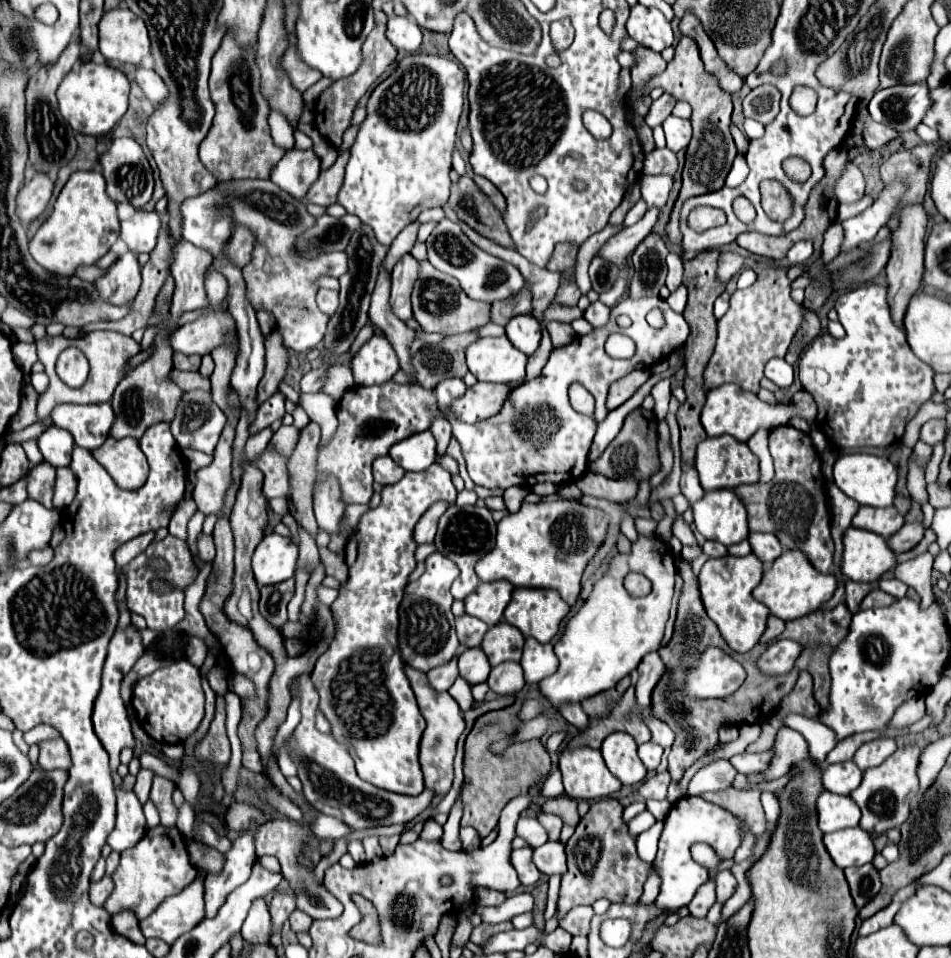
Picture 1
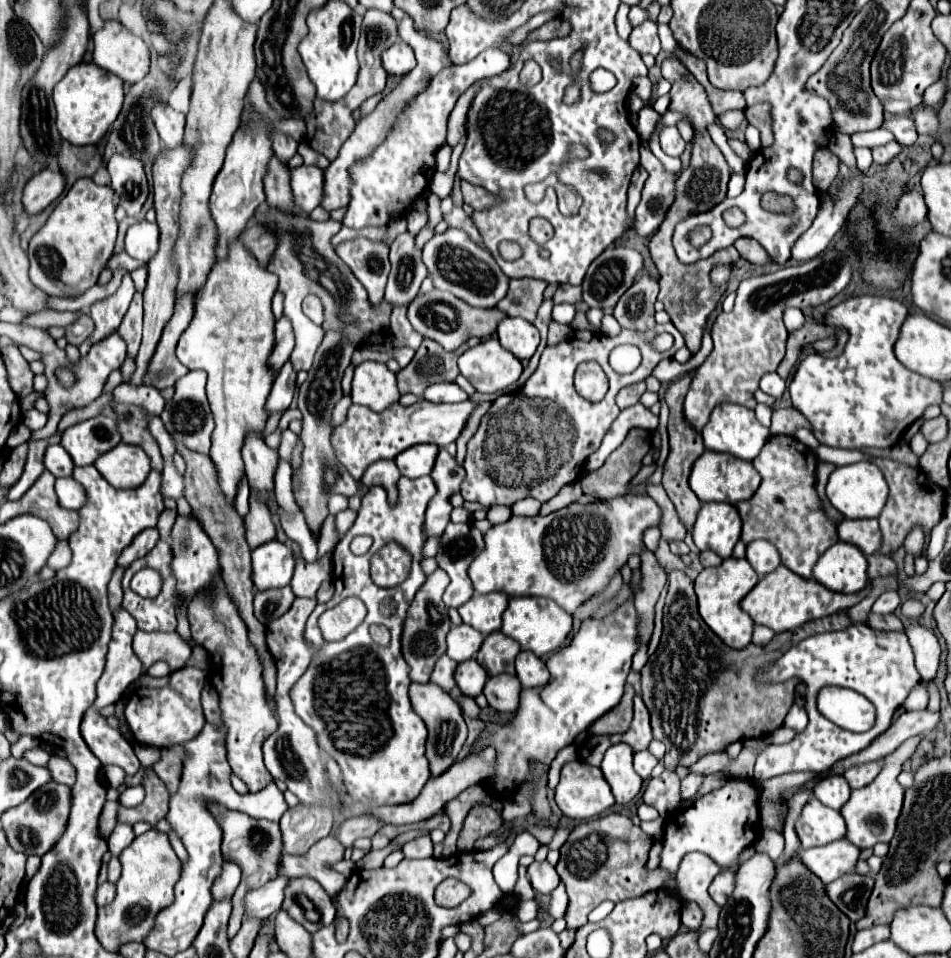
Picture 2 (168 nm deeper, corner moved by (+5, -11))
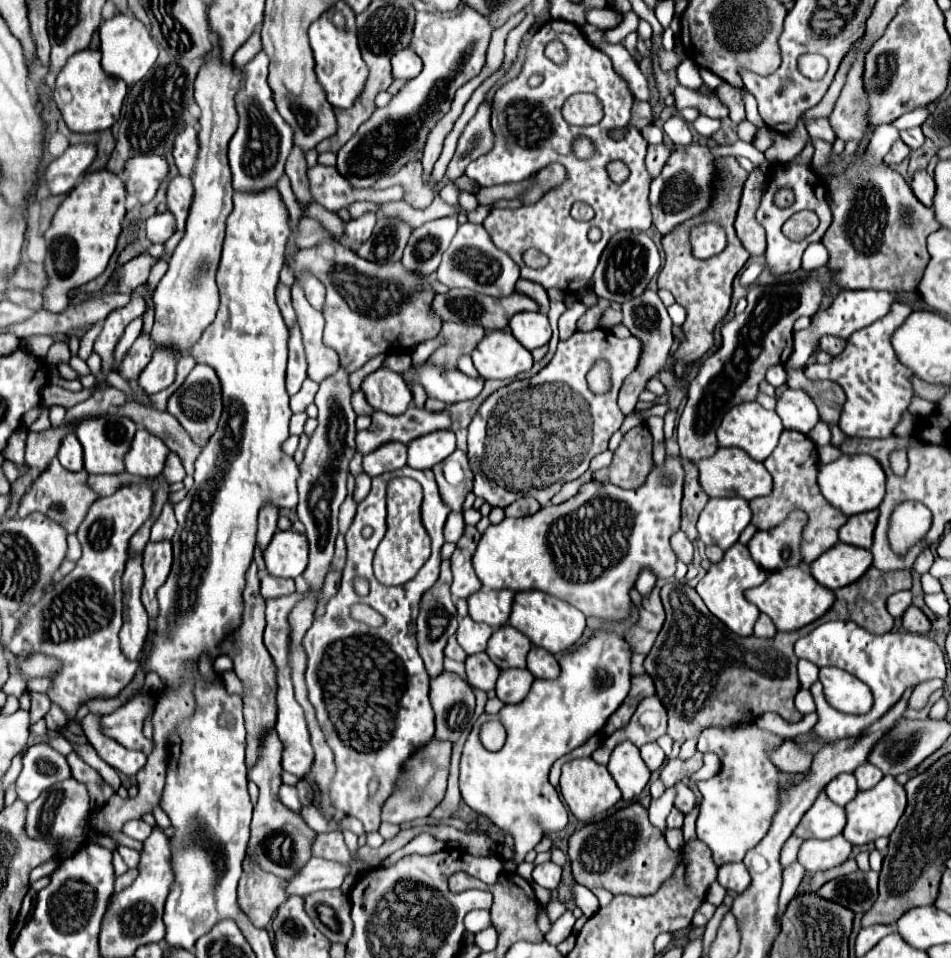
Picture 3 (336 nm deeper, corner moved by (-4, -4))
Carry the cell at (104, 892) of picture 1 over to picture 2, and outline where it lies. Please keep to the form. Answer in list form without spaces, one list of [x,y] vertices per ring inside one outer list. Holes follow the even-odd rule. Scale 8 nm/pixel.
[[[104,882],[102,886],[98,886],[98,890],[96,890],[96,906],[110,904],[114,900],[114,892],[116,892],[116,888],[110,882]]]

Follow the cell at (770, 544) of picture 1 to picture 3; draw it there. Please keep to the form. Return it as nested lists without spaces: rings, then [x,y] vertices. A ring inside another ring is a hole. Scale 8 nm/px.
[[[791,511],[787,519],[771,531],[757,531],[747,543],[753,561],[765,571],[777,571],[789,565],[801,565],[801,533],[807,525],[803,511]]]

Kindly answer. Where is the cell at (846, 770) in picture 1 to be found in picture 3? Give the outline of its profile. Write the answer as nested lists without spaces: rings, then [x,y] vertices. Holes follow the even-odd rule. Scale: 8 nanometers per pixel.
[[[843,773],[843,775],[837,775],[835,779],[831,779],[831,783],[827,783],[827,787],[825,787],[825,793],[827,793],[827,797],[833,801],[833,803],[837,803],[837,805],[841,805],[841,807],[845,807],[855,795],[857,795],[857,781],[855,781],[855,775],[851,775],[851,773]]]

